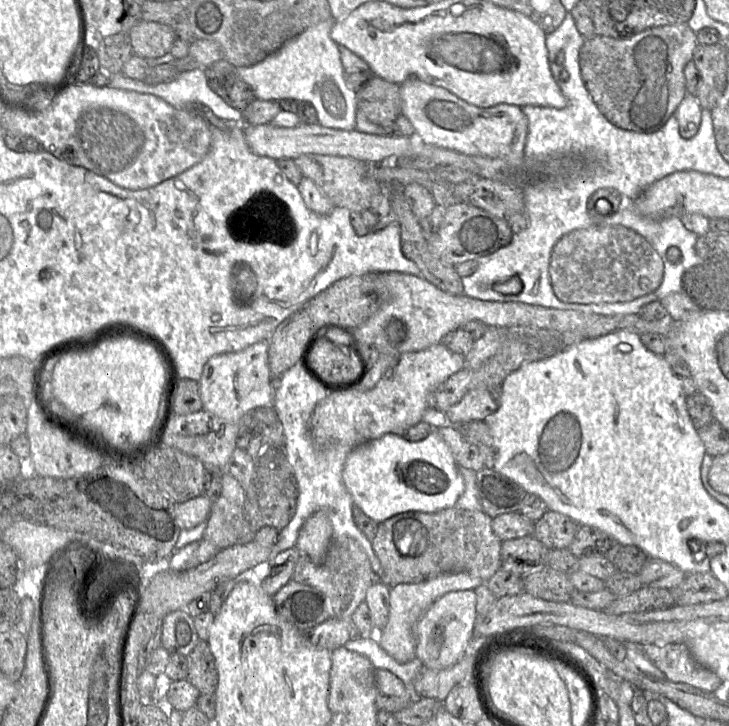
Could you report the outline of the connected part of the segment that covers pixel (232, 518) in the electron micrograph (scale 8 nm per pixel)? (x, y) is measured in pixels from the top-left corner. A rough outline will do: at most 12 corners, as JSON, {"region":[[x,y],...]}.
{"region":[[220,496],[211,502],[200,540],[168,558],[182,571],[221,550],[254,539],[239,507]]}

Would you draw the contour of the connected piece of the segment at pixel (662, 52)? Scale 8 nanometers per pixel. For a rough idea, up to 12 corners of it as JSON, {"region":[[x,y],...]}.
{"region":[[688,23],[586,39],[583,81],[625,130],[661,129],[687,96]]}

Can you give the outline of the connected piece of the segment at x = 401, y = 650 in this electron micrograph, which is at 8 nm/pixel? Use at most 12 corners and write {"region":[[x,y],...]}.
{"region":[[440,574],[389,587],[380,646],[397,662],[416,658],[414,626],[448,592],[481,578]]}

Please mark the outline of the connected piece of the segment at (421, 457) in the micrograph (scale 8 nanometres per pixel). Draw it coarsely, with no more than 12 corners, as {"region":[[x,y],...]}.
{"region":[[434,430],[354,447],[342,478],[377,523],[454,507],[465,488]]}

